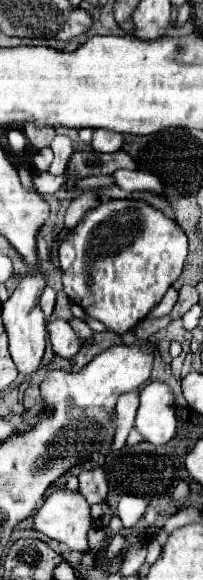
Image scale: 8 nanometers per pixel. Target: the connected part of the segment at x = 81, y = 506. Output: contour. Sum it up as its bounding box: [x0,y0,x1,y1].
[31,487,93,551]

